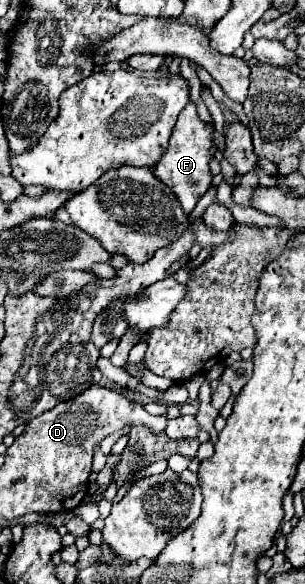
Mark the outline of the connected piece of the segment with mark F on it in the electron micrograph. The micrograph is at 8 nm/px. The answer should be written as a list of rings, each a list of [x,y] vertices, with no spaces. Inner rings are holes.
[[[189,103],[179,115],[179,121],[173,129],[173,135],[171,135],[171,141],[169,141],[169,147],[167,147],[165,155],[161,157],[161,161],[153,169],[153,175],[177,195],[177,199],[181,201],[181,207],[185,209],[185,213],[193,211],[197,201],[205,195],[205,191],[211,185],[209,161],[215,153],[215,143],[211,139],[211,133],[213,133],[213,127],[203,123],[199,119],[197,111],[195,111],[195,105]]]

